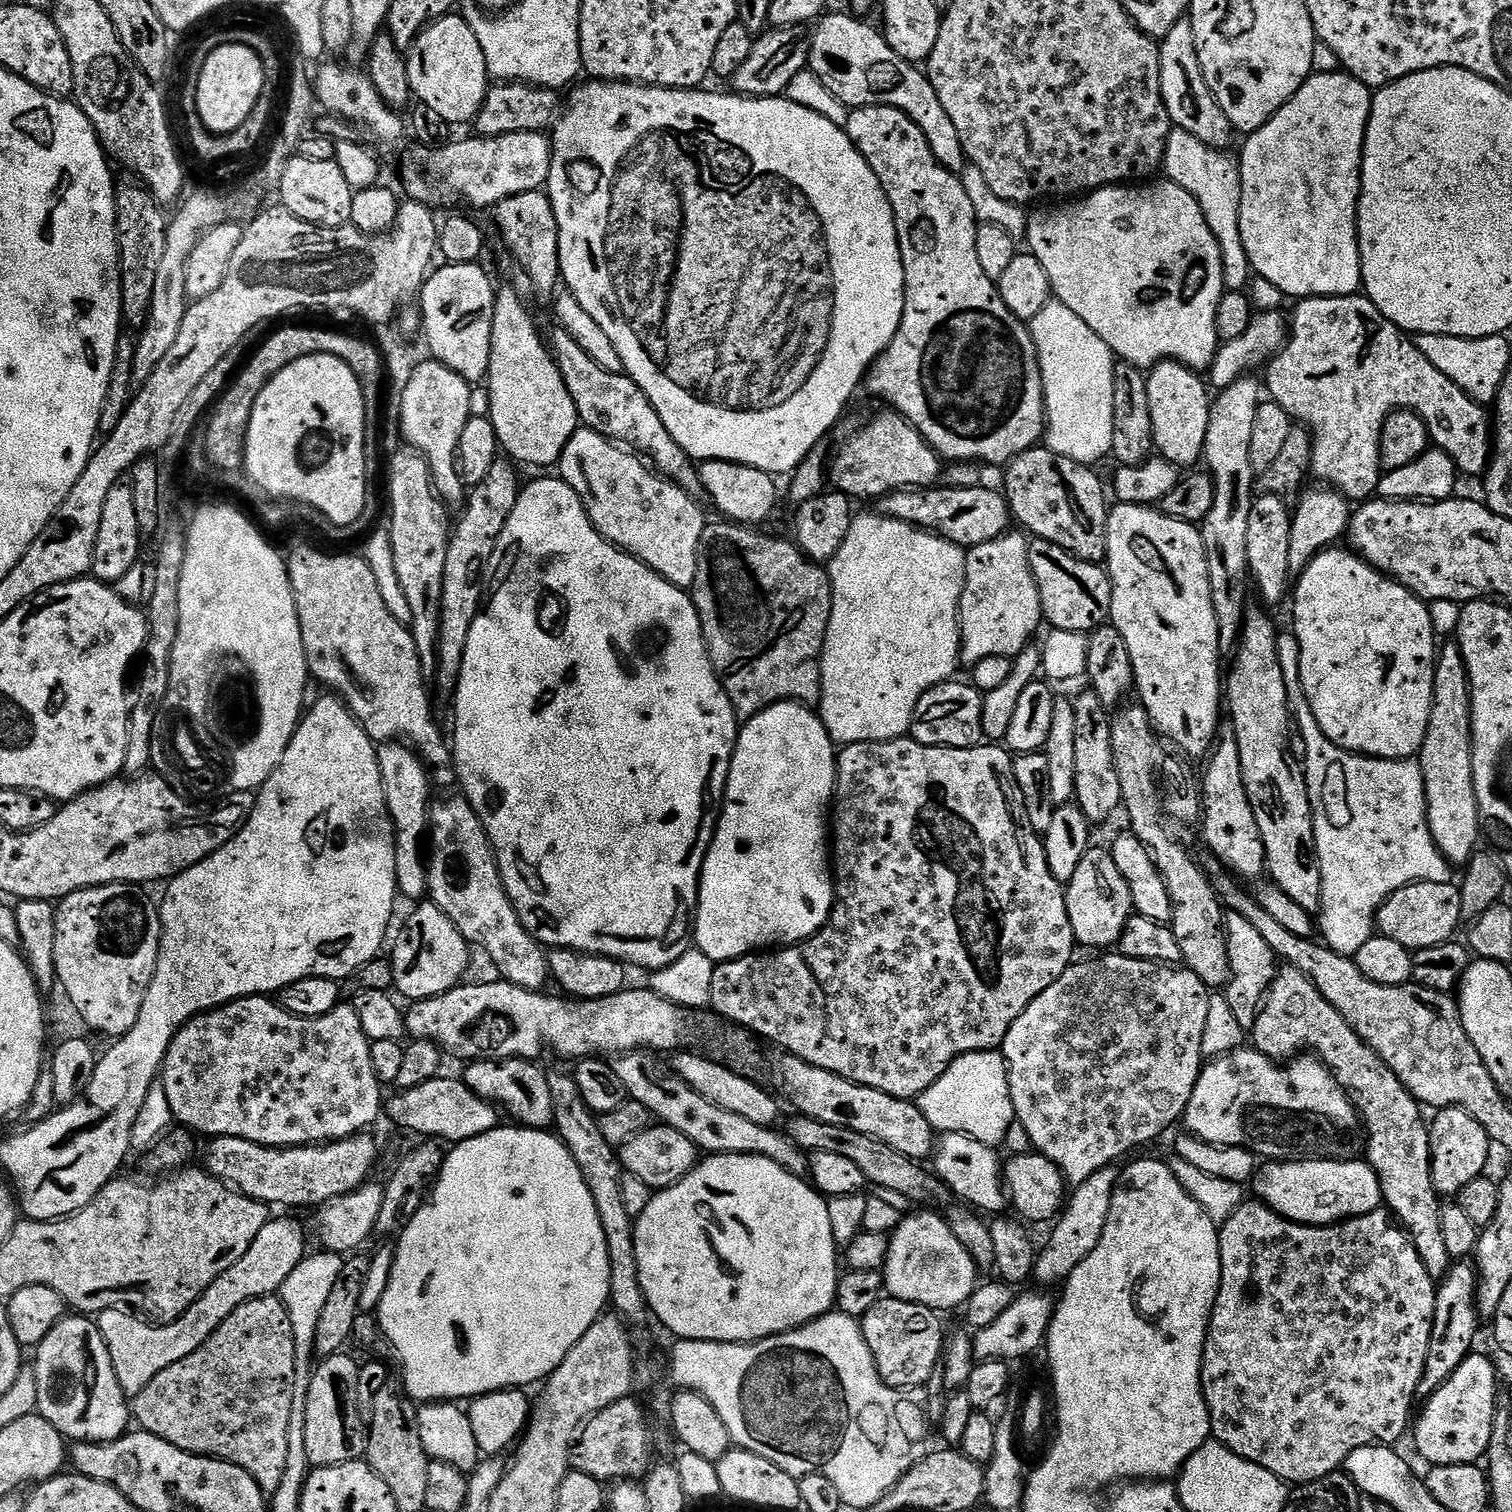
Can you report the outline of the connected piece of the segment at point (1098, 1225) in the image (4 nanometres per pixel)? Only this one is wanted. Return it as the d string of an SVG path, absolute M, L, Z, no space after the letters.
M1109 1166L1090 1174L1086 1182L1075 1185L1067 1197L1067 1207L1051 1225L1052 1237L1045 1242L1036 1254L1035 1283L1063 1285L1076 1267L1092 1253L1102 1238L1102 1230L1110 1214L1110 1202L1116 1189L1118 1172Z

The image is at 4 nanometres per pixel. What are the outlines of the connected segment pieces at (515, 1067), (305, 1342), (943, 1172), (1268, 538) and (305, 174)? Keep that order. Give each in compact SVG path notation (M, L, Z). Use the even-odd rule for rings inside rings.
M474 1060L467 1065L468 1068L462 1073L462 1079L478 1098L488 1100L495 1104L497 1109L509 1112L513 1116L515 1123L521 1128L539 1128L541 1130L551 1129L554 1125L554 1098L550 1098L549 1073L540 1069L539 1063L530 1060Z
M319 1250L313 1254L305 1255L298 1266L294 1266L290 1278L280 1287L278 1293L280 1301L286 1306L286 1314L290 1314L290 1326L294 1326L294 1342L296 1343L297 1369L311 1369L314 1364L313 1356L316 1343L314 1336L318 1334L318 1322L322 1318L322 1310L330 1293L334 1290L334 1282L338 1282L338 1274L342 1274L345 1257L338 1252Z
M949 1132L941 1135L934 1148L935 1175L940 1177L953 1197L957 1196L968 1203L965 1205L984 1214L1003 1213L1006 1208L1006 1188L1002 1183L1002 1159L996 1152L999 1151L993 1145L971 1140L966 1134Z
M1257 495L1250 510L1250 527L1246 534L1246 554L1251 583L1260 591L1263 603L1280 604L1290 592L1290 526L1292 512L1287 508L1285 497Z
M294 155L278 187L279 203L290 214L302 218L306 222L316 224L319 228L342 228L351 221L353 188L346 182L342 170L335 160L330 162L313 162L310 158Z

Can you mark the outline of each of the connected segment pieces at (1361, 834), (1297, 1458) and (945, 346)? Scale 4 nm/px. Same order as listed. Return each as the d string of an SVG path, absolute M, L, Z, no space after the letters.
M1281 631L1276 638L1278 646L1278 662L1282 662L1282 678L1286 678L1286 690L1288 691L1288 706L1294 717L1295 727L1298 729L1298 736L1304 739L1304 756L1302 752L1302 763L1304 766L1304 777L1308 783L1308 797L1312 803L1312 825L1314 826L1314 838L1316 839L1316 860L1320 864L1320 873L1322 874L1322 898L1320 899L1320 910L1318 913L1318 932L1321 932L1323 943L1328 945L1330 950L1334 950L1343 956L1355 957L1362 946L1374 934L1376 927L1376 915L1381 906L1388 900L1390 894L1402 890L1407 884L1416 884L1418 882L1442 882L1449 883L1453 879L1453 865L1448 863L1448 859L1438 850L1434 838L1430 834L1428 825L1428 807L1426 806L1426 786L1422 778L1422 770L1415 759L1406 760L1377 760L1370 756L1361 756L1355 752L1347 752L1344 748L1339 748L1318 726L1318 718L1310 710L1310 702L1302 690L1300 681L1300 647L1295 631Z
M1256 1198L1245 1199L1226 1223L1219 1225L1218 1231L1220 1289L1208 1320L1208 1337L1204 1339L1204 1361L1200 1371L1212 1436L1234 1454L1262 1466L1262 1470L1270 1470L1270 1474L1288 1486L1309 1484L1318 1478L1326 1478L1326 1474L1341 1471L1346 1458L1350 1458L1358 1446L1395 1445L1395 1440L1402 1439L1407 1428L1409 1431L1414 1416L1412 1403L1417 1403L1418 1382L1422 1382L1422 1370L1426 1370L1426 1350L1430 1350L1430 1330L1434 1326L1438 1287L1437 1281L1430 1278L1426 1266L1422 1266L1422 1258L1418 1258L1418 1250L1414 1250L1412 1237L1387 1210L1354 1216L1339 1224L1317 1226L1286 1220Z
M874 106L873 108L853 108L846 116L846 131L854 146L866 158L870 170L882 182L886 190L886 198L894 210L896 229L898 230L898 242L902 254L902 266L904 267L904 309L902 310L902 322L894 334L888 349L872 363L866 377L866 388L872 396L885 400L885 405L891 406L900 415L907 418L912 425L922 434L924 441L939 454L945 461L948 460L981 460L984 464L1007 465L1016 456L1037 447L1041 443L1046 432L1046 417L1044 414L1044 387L1042 386L1042 374L1040 363L1036 357L1036 347L1032 341L1029 325L1020 320L1002 302L997 281L986 278L982 266L978 262L978 253L974 246L974 238L978 221L974 214L974 206L970 206L970 198L964 189L963 179L957 173L946 170L934 158L930 150L930 142L926 142L926 134L914 121L902 110L887 108L886 106Z

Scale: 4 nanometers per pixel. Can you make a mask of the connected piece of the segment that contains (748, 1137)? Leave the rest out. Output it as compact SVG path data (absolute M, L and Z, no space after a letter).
M651 1050L630 1052L619 1057L614 1067L618 1078L622 1078L622 1086L626 1086L629 1097L642 1106L646 1106L653 1117L661 1124L686 1134L696 1143L697 1149L704 1154L752 1154L765 1156L778 1166L790 1170L795 1176L804 1176L810 1168L809 1153L803 1152L797 1144L783 1131L775 1127L763 1128L747 1118L738 1118L738 1114L730 1114L702 1098L682 1078L664 1064L659 1055Z

